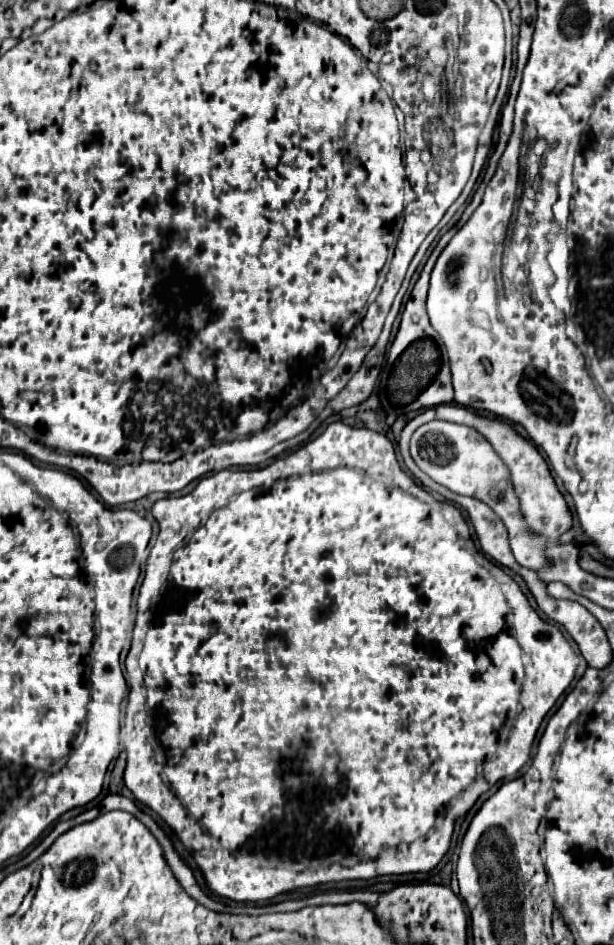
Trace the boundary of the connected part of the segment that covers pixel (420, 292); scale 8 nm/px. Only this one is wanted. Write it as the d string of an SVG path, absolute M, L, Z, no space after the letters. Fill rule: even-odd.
M425 267L411 291L409 301L405 303L403 315L401 315L401 325L395 335L395 341L389 349L389 363L397 361L397 357L403 353L403 349L413 343L415 339L427 337L427 327L431 327L427 309L425 309L425 297L427 297L427 287L429 287L429 267Z

